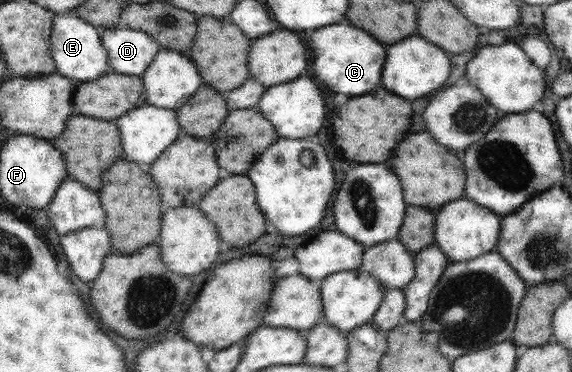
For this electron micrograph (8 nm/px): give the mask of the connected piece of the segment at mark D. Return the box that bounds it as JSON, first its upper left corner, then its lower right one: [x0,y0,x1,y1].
[99,25,160,77]

